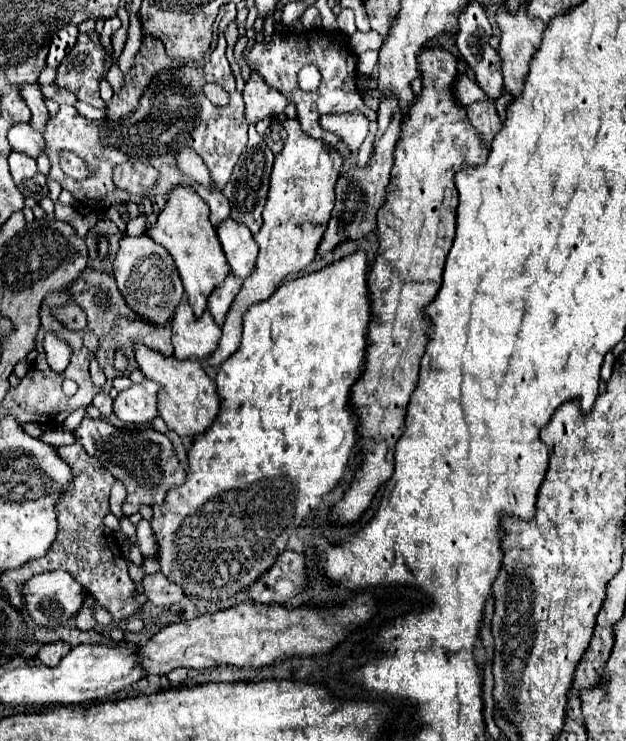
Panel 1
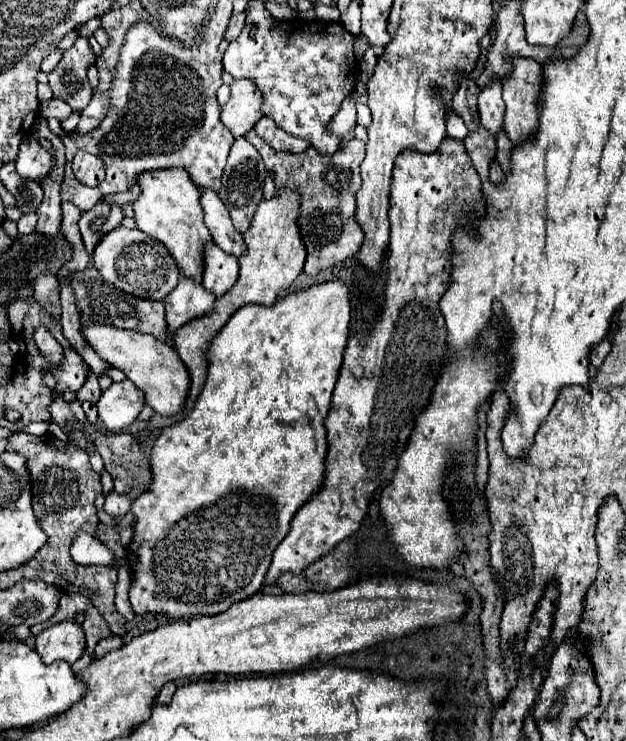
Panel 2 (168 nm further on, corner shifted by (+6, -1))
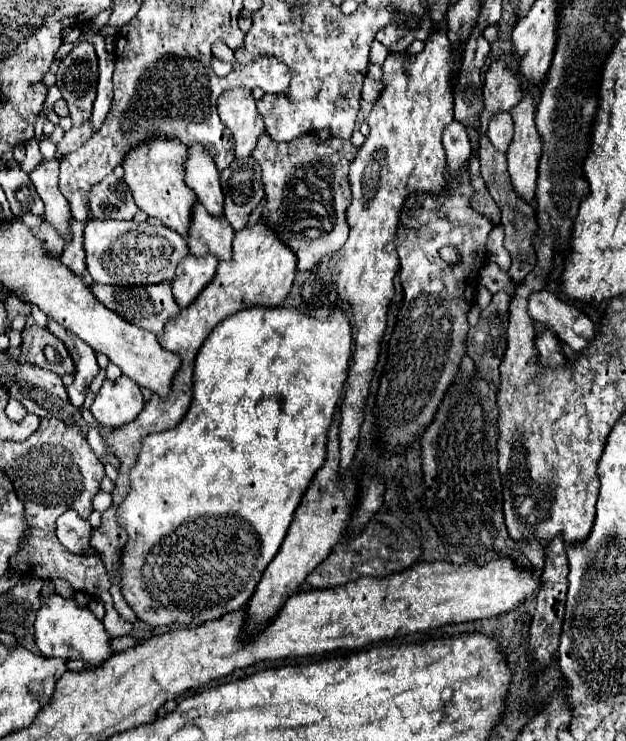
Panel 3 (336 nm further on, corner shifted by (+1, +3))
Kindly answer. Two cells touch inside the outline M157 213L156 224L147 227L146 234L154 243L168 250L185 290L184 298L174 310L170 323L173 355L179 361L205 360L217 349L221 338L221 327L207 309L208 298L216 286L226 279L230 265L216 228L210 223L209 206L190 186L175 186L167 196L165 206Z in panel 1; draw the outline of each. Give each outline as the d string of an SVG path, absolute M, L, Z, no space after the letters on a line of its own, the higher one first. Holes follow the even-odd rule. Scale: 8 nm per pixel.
M175 186L172 192L167 196L166 204L161 211L157 212L158 219L154 226L147 227L146 234L152 238L154 243L164 246L170 256L174 259L176 269L180 273L180 278L184 285L184 298L190 303L194 314L200 316L207 310L208 298L210 293L216 289L216 286L226 279L230 270L230 265L226 261L224 250L217 236L215 226L210 223L210 209L206 201L195 192L190 186Z
M186 298L174 310L171 325L173 355L179 361L205 360L218 347L221 327L209 312L197 316Z

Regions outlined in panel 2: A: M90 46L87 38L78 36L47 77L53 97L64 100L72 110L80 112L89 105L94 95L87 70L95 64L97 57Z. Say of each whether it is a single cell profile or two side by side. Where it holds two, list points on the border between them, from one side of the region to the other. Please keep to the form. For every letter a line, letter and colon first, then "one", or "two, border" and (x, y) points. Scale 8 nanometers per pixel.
A: one

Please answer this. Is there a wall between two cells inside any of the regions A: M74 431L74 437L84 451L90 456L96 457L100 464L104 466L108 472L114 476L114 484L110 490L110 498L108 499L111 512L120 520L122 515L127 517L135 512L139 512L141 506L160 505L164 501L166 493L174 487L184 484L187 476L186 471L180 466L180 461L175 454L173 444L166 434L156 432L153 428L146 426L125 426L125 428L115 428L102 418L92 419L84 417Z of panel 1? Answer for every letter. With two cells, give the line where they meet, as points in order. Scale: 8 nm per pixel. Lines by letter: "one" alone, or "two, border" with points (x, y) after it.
A: two, border (115, 479), (119, 479), (125, 488), (125, 497), (120, 507), (124, 514)

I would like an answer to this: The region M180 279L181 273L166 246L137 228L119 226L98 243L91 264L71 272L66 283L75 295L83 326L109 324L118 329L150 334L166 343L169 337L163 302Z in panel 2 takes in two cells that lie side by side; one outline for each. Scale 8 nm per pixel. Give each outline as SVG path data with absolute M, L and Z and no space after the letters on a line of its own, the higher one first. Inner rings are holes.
M119 226L110 231L96 246L91 264L105 281L124 291L124 294L151 302L164 302L181 279L178 266L166 246L137 228Z
M94 264L87 265L83 270L71 272L66 283L69 284L75 295L76 307L78 312L80 312L80 321L83 326L109 324L116 326L118 329L135 330L140 333L153 335L161 343L169 341L163 302L151 302L124 294L124 291L105 281L104 277L94 267Z

